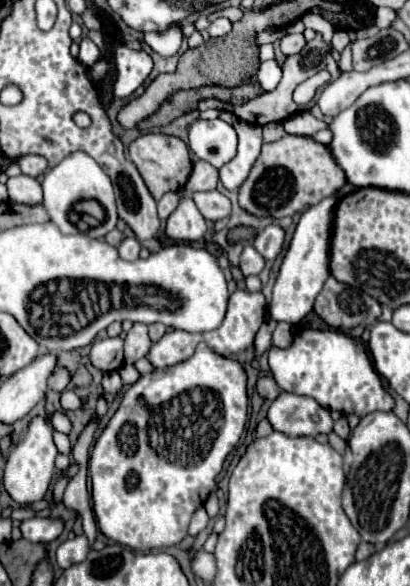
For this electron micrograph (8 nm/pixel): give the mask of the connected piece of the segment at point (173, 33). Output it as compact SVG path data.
M171 27L165 33L145 33L143 35L143 43L147 43L155 53L163 57L175 55L181 47L181 41L183 41L183 35L179 27Z

